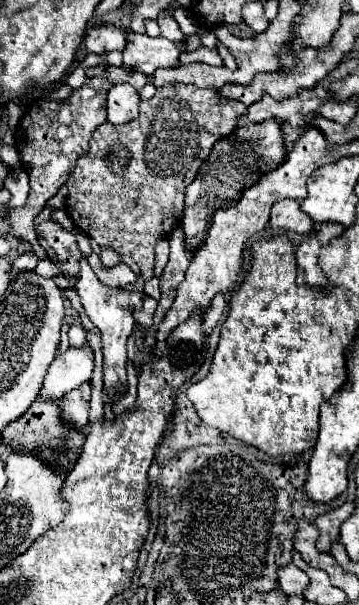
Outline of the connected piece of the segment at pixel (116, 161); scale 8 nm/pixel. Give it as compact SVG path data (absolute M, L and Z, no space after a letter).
M175 83L159 87L157 93L139 103L139 117L125 125L103 123L91 137L89 151L81 155L73 175L67 181L69 195L65 209L75 227L87 237L99 243L99 247L113 247L119 255L129 255L139 265L145 281L153 277L155 245L159 239L181 223L185 187L197 177L199 167L209 157L213 145L227 137L237 123L237 115L245 115L247 105L237 101L225 101L213 89L201 89L195 85Z

